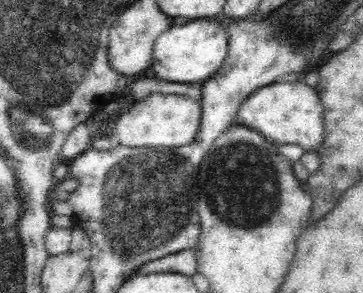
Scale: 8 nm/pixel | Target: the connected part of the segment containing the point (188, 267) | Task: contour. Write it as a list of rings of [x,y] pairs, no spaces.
[[[185,249],[177,254],[165,256],[159,260],[142,264],[135,272],[139,274],[151,274],[153,272],[178,272],[185,276],[193,276],[197,270],[197,255],[194,249]]]

